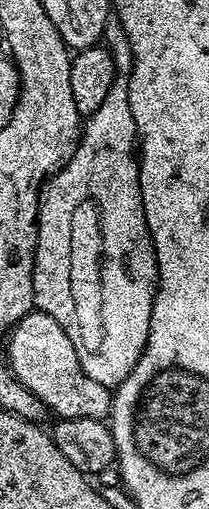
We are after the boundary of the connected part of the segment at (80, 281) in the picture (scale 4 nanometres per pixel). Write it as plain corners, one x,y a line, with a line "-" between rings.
112,19
104,28
102,41
112,52
116,78
102,107
83,122
74,155
43,190
40,219
36,223
32,282
35,308
58,319
62,331
70,335
70,343
74,343
80,353
82,371
86,371
94,383
115,387
130,375
148,342
157,275
156,252
142,211
138,138
128,98
128,76
132,74
130,39
126,39
126,31
122,31
119,21

